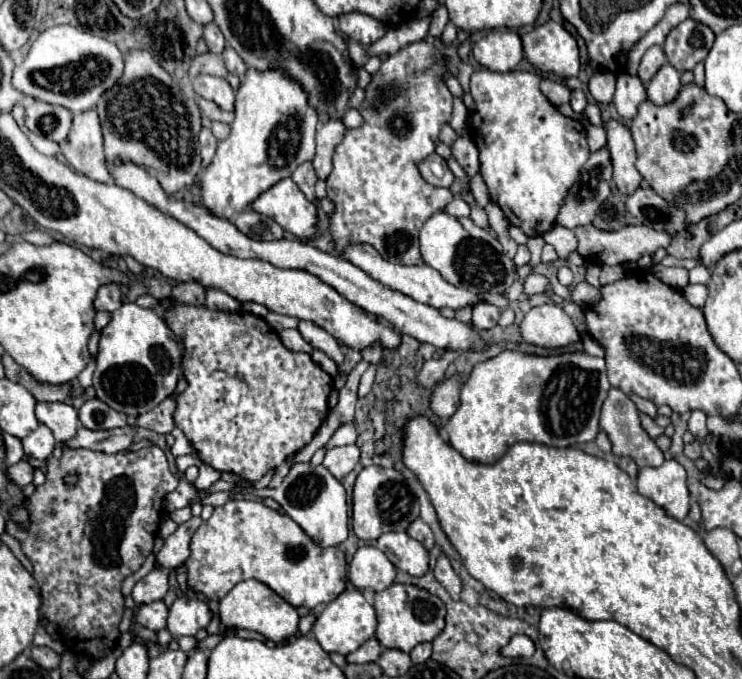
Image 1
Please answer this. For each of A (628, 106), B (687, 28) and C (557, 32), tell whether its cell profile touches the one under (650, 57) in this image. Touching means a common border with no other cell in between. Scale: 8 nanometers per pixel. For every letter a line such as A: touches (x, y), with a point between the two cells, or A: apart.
A: touches (641, 80)
B: touches (664, 54)
C: apart

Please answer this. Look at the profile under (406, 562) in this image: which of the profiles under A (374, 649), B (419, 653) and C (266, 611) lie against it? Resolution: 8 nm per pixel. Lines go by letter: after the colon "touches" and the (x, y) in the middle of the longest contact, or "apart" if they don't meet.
A: apart
B: apart
C: apart

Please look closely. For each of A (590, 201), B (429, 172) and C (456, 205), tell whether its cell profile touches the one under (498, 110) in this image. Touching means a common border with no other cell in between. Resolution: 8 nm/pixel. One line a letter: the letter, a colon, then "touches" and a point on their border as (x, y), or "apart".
A: touches (570, 188)
B: apart
C: apart

